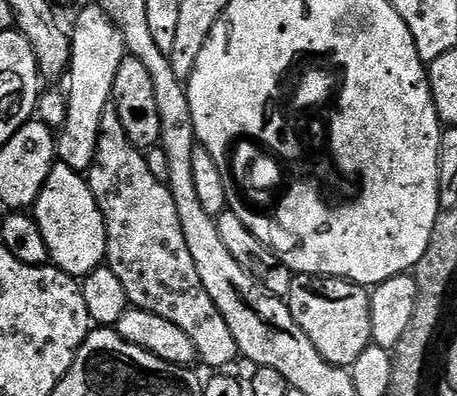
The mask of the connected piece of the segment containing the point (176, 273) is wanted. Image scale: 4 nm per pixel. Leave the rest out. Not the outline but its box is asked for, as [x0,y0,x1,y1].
[87,106,238,370]

